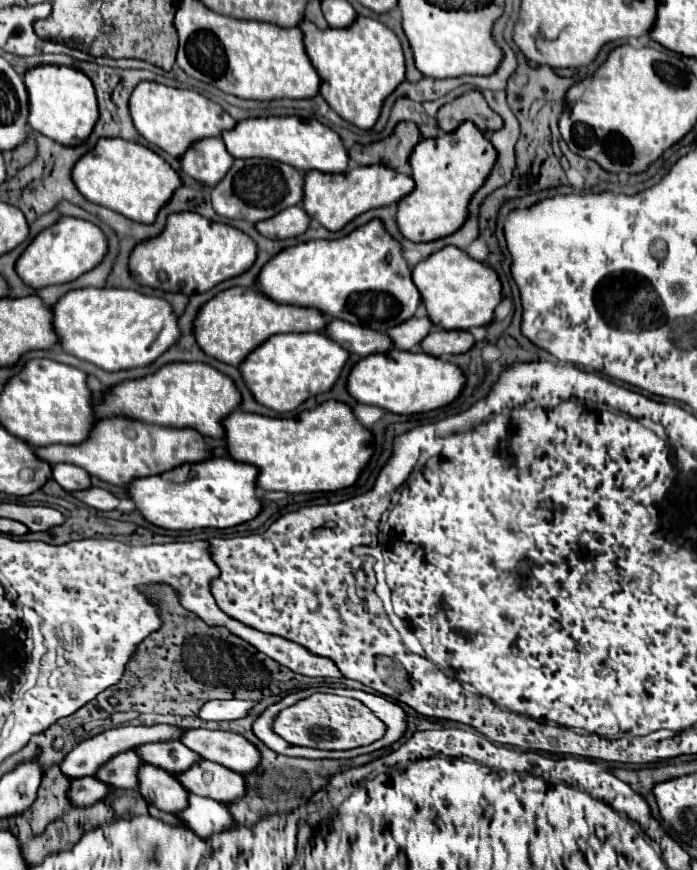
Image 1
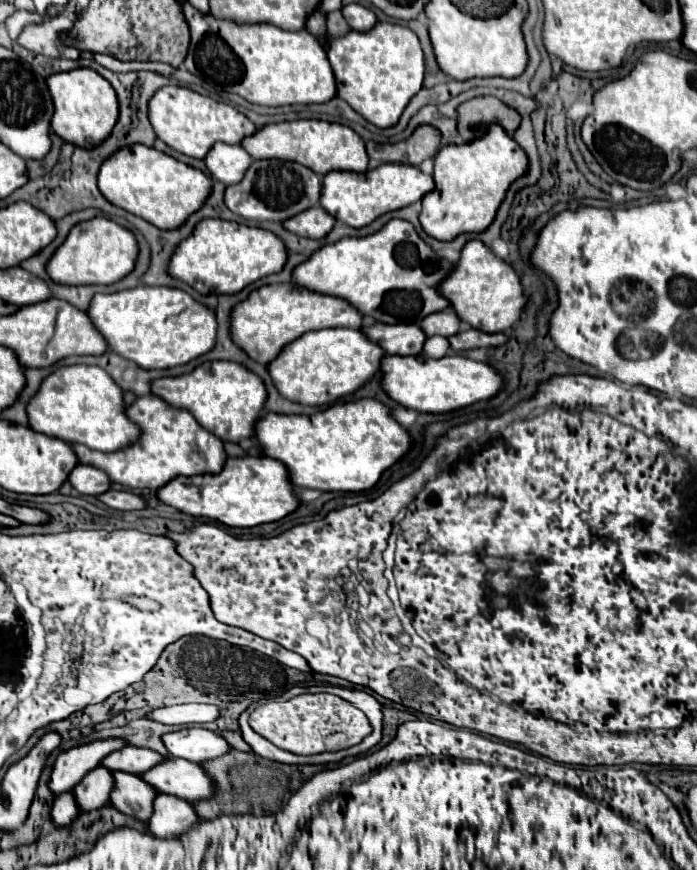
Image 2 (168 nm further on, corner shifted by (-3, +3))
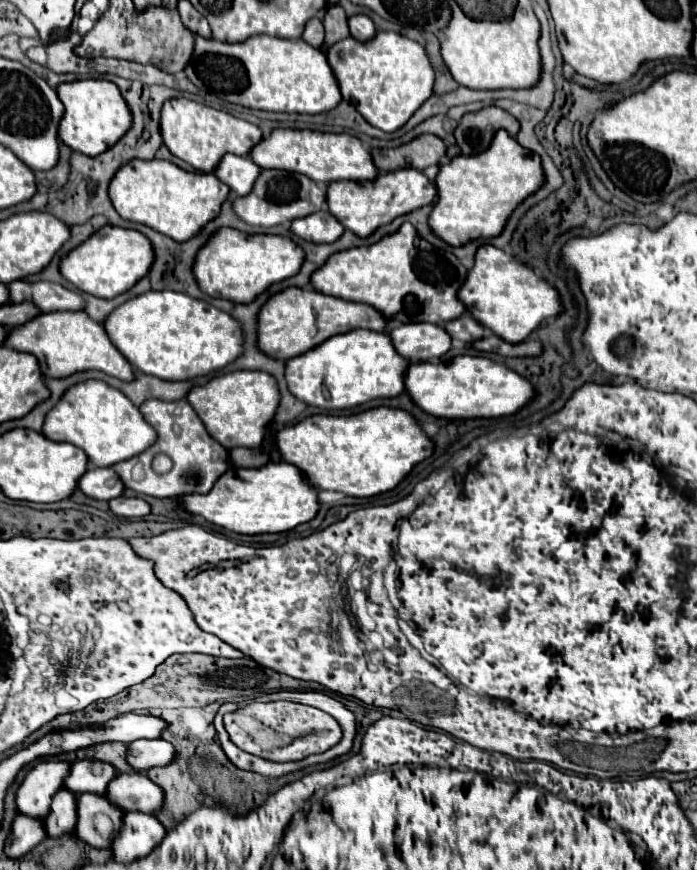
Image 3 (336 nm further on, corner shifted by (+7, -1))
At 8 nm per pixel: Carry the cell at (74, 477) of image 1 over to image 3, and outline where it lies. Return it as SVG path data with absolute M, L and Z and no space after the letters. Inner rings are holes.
M92 468L86 470L78 482L78 490L84 492L84 496L94 500L110 500L118 498L124 490L122 480L114 470L110 468Z

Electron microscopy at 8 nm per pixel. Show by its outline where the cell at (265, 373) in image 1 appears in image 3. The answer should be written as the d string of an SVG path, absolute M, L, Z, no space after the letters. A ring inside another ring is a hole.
M350 330L344 334L336 334L322 344L314 346L312 350L290 358L284 368L284 378L288 384L288 390L308 406L318 406L324 410L344 410L344 408L354 408L360 406L368 400L374 398L392 398L404 392L404 374L406 374L406 362L392 346L390 338L380 332L370 332L370 330Z

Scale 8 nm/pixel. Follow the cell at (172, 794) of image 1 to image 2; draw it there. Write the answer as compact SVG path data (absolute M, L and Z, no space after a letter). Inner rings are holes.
M116 772L114 780L116 786L112 788L108 804L126 816L148 822L152 816L152 800L156 798L156 792L136 774Z

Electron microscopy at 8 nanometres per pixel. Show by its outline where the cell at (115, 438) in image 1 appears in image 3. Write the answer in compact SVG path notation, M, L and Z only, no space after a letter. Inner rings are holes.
M146 400L138 406L142 412L144 420L156 430L158 438L156 442L144 450L142 454L128 458L124 462L118 462L110 466L124 482L126 488L146 494L146 496L156 496L156 498L176 498L182 494L206 494L214 482L220 478L226 468L230 466L230 458L226 448L222 448L204 428L196 412L186 400ZM156 454L168 454L174 462L172 470L168 474L156 474L152 470L152 458Z

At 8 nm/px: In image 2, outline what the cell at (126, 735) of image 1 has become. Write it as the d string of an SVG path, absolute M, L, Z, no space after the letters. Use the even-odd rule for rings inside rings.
M108 738L108 740L96 740L62 752L52 766L52 776L48 780L50 792L54 796L70 792L90 770L98 766L102 758L106 758L114 750L120 750L122 746L126 746L124 740Z

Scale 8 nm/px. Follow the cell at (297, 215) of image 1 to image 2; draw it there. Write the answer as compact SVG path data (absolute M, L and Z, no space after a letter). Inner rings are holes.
M322 206L304 210L284 222L286 230L314 240L322 240L334 228L334 224L336 224L336 218L332 218L326 210L322 210Z

